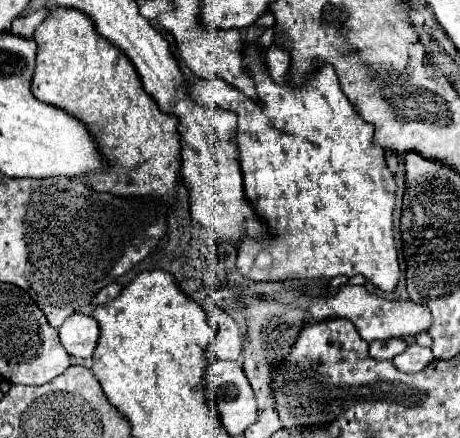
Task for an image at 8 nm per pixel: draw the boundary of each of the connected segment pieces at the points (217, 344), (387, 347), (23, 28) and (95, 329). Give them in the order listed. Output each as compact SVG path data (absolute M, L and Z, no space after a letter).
M220 308L206 310L206 314L216 326L216 338L210 348L212 360L238 360L242 354L242 338L236 322Z
M394 338L394 340L376 340L370 344L370 356L374 360L394 360L398 354L402 354L406 350L406 342L402 338Z
M40 8L40 10L36 10L36 12L28 14L28 16L16 18L16 20L12 22L12 32L14 32L16 36L22 36L22 38L34 36L36 26L48 16L48 10L50 10L50 8Z
M72 314L60 328L60 344L74 358L90 358L100 338L100 326L92 316Z

